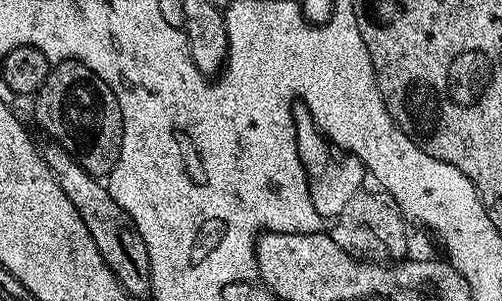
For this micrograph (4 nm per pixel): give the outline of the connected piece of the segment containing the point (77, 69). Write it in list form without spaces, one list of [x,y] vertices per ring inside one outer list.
[[[68,59],[55,64],[36,91],[34,102],[32,115],[51,142],[66,149],[96,179],[103,180],[110,174],[120,156],[124,132],[122,113],[116,94],[85,63]]]

